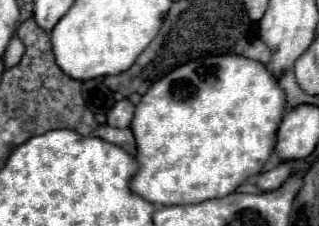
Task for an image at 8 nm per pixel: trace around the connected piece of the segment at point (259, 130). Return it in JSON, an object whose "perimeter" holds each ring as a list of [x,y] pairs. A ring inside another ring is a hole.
{"perimeter":[[[219,54],[179,66],[157,80],[137,104],[131,130],[137,140],[139,172],[131,180],[131,190],[155,206],[197,204],[235,192],[243,180],[263,170],[275,148],[277,128],[285,112],[285,90],[257,60],[241,54]]]}

